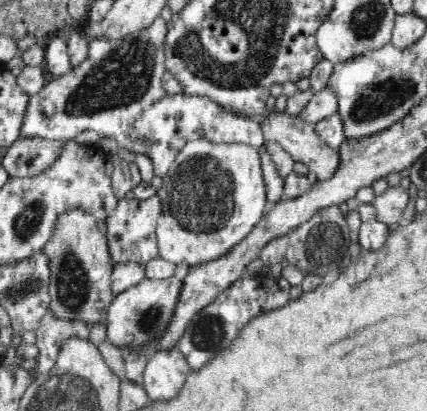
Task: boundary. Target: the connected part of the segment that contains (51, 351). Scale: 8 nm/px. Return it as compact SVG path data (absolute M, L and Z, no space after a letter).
M49 311L45 313L39 329L35 333L35 346L38 349L35 358L36 364L33 369L41 370L43 373L49 373L52 367L55 367L55 361L62 341L71 336L77 336L81 339L88 339L90 325L83 321L61 321L55 317L55 313Z

